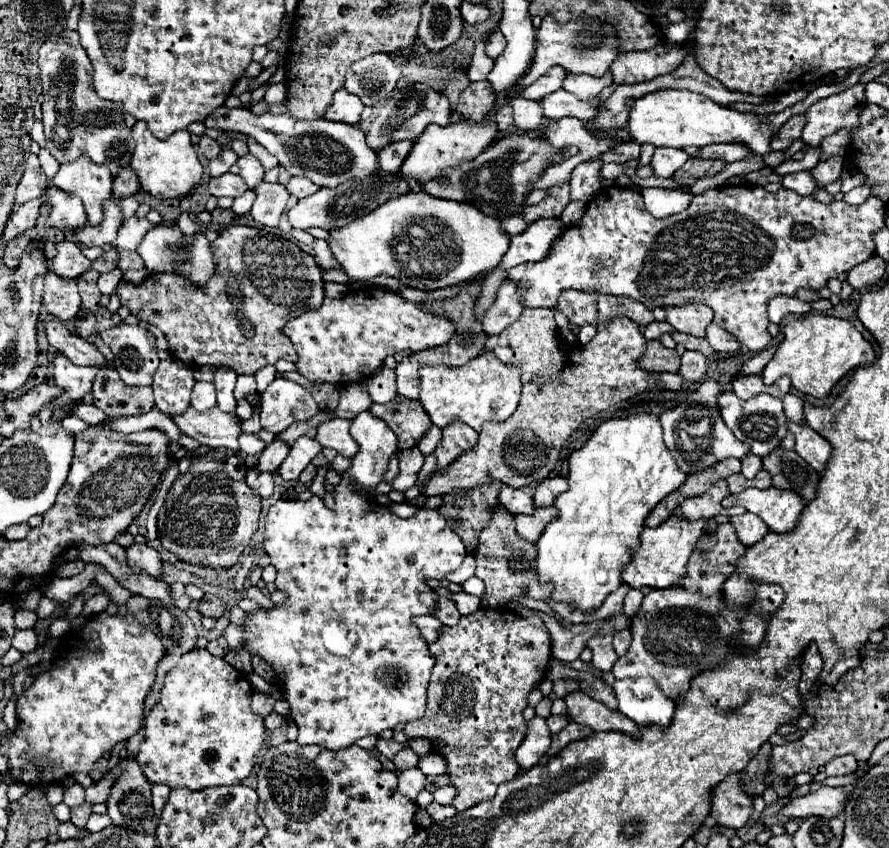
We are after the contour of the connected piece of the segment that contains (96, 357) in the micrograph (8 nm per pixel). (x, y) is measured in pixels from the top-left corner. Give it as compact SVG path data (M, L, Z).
M49 321L47 323L47 341L51 347L55 347L59 353L69 357L75 365L89 365L89 367L107 367L107 359L99 353L99 349L93 343L87 343L85 339L79 339L77 335L71 335L61 321Z

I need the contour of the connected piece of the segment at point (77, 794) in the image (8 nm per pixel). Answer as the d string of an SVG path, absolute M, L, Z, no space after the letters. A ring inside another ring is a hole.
M75 783L75 785L71 785L71 787L65 789L65 793L63 793L63 803L65 803L65 805L77 807L77 805L81 805L83 801L85 801L85 789L83 789L79 783Z

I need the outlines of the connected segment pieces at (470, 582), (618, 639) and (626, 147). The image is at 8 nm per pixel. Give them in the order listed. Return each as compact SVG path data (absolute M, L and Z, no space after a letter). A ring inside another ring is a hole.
M469 577L467 581L463 581L463 583L461 583L461 587L463 587L463 591L465 591L465 593L477 595L477 597L481 597L481 595L483 595L483 583L481 583L481 579L477 579L477 577Z
M625 629L625 631L617 631L615 633L615 639L613 639L613 649L619 657L625 655L625 651L629 649L629 643L631 643L631 631Z
M631 139L631 141L619 141L611 151L601 155L601 163L627 163L639 159L639 145Z

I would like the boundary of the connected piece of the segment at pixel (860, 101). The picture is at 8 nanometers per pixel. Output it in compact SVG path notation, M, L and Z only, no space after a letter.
M857 83L827 99L821 99L807 109L807 125L801 139L805 139L805 143L813 147L823 137L829 137L841 129L853 133L859 129L859 113L865 107L867 101L863 83Z

